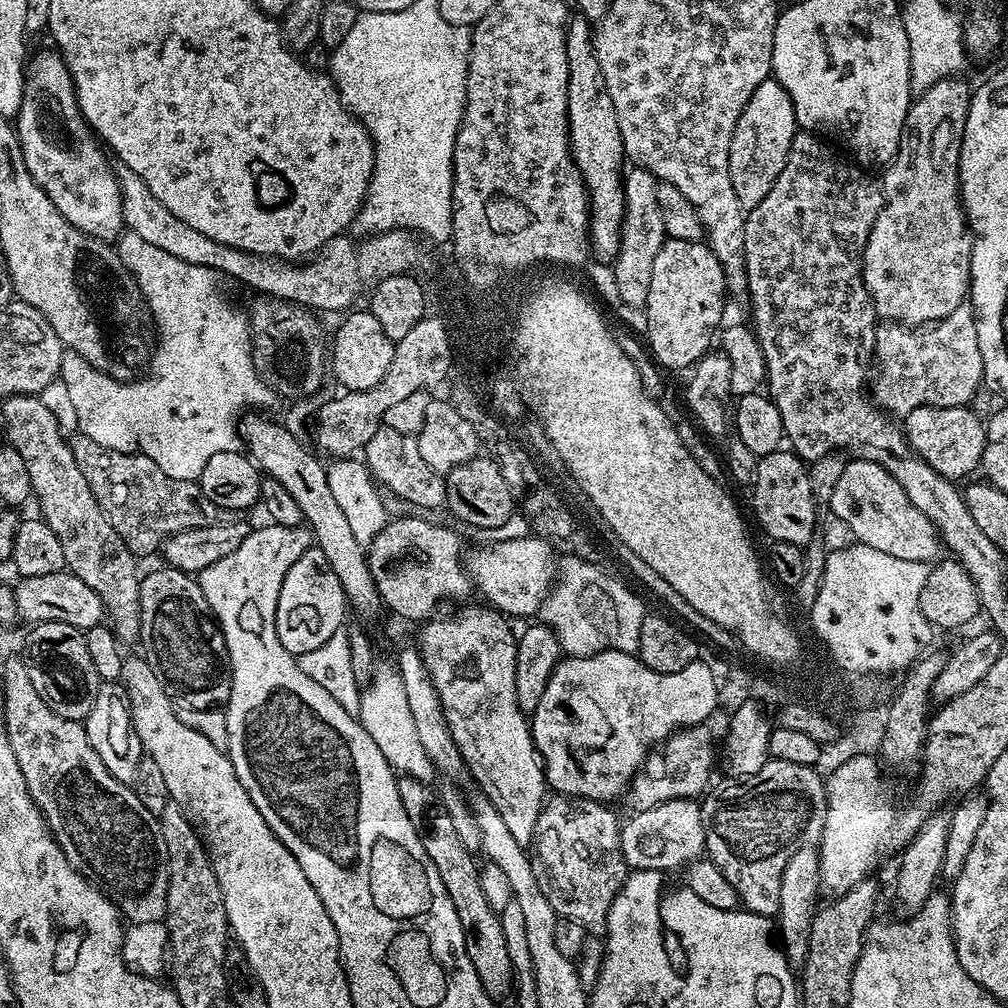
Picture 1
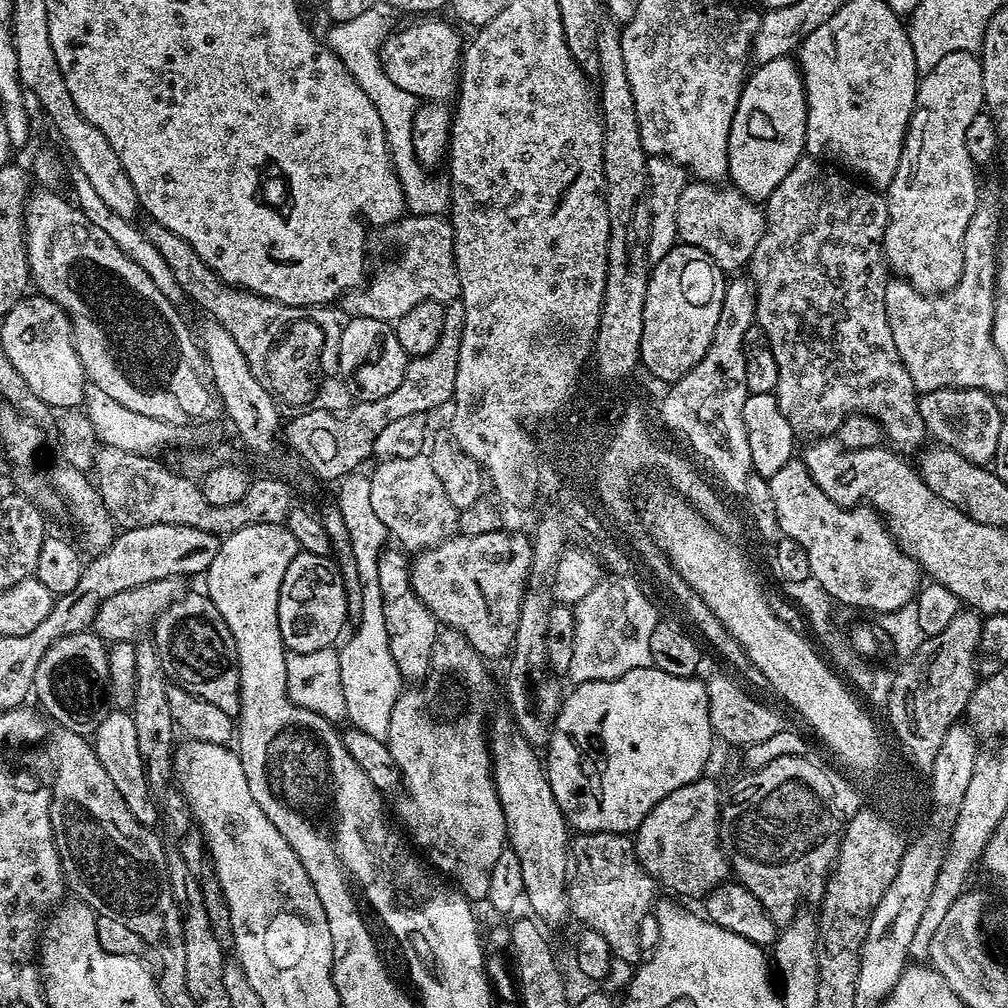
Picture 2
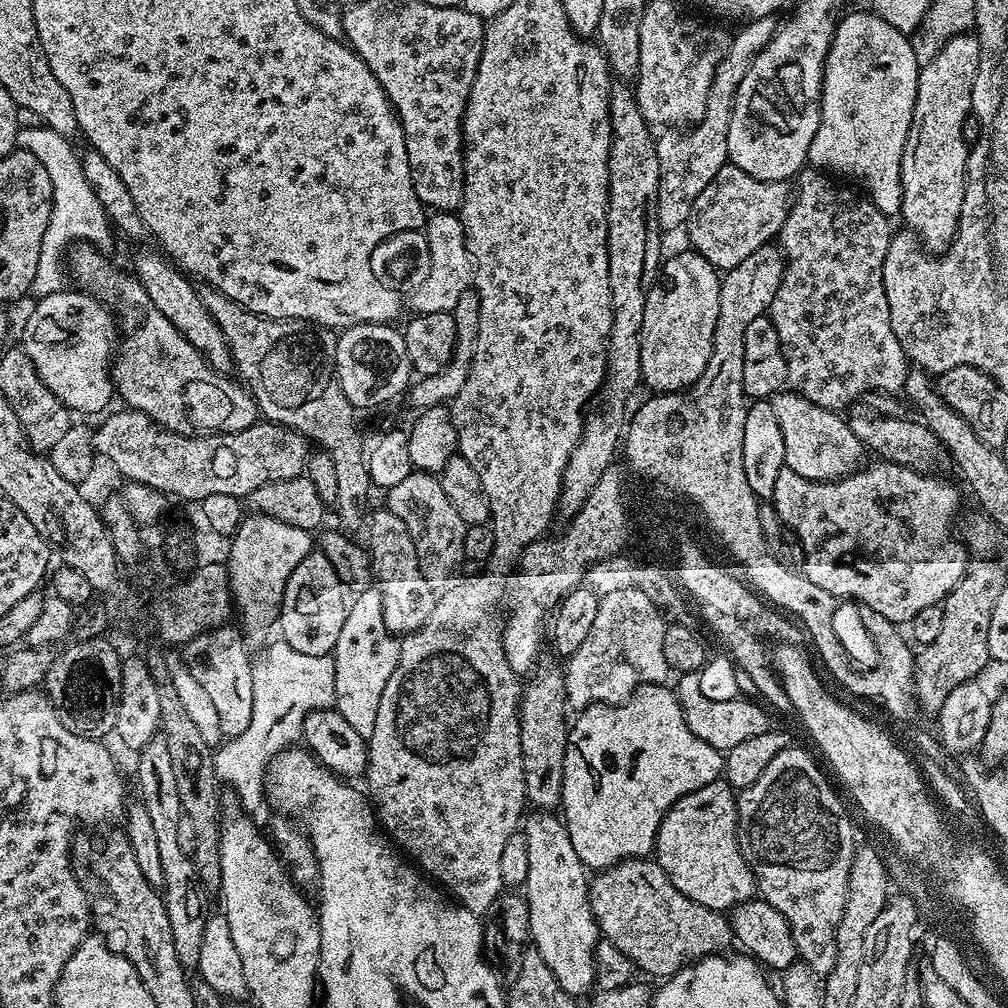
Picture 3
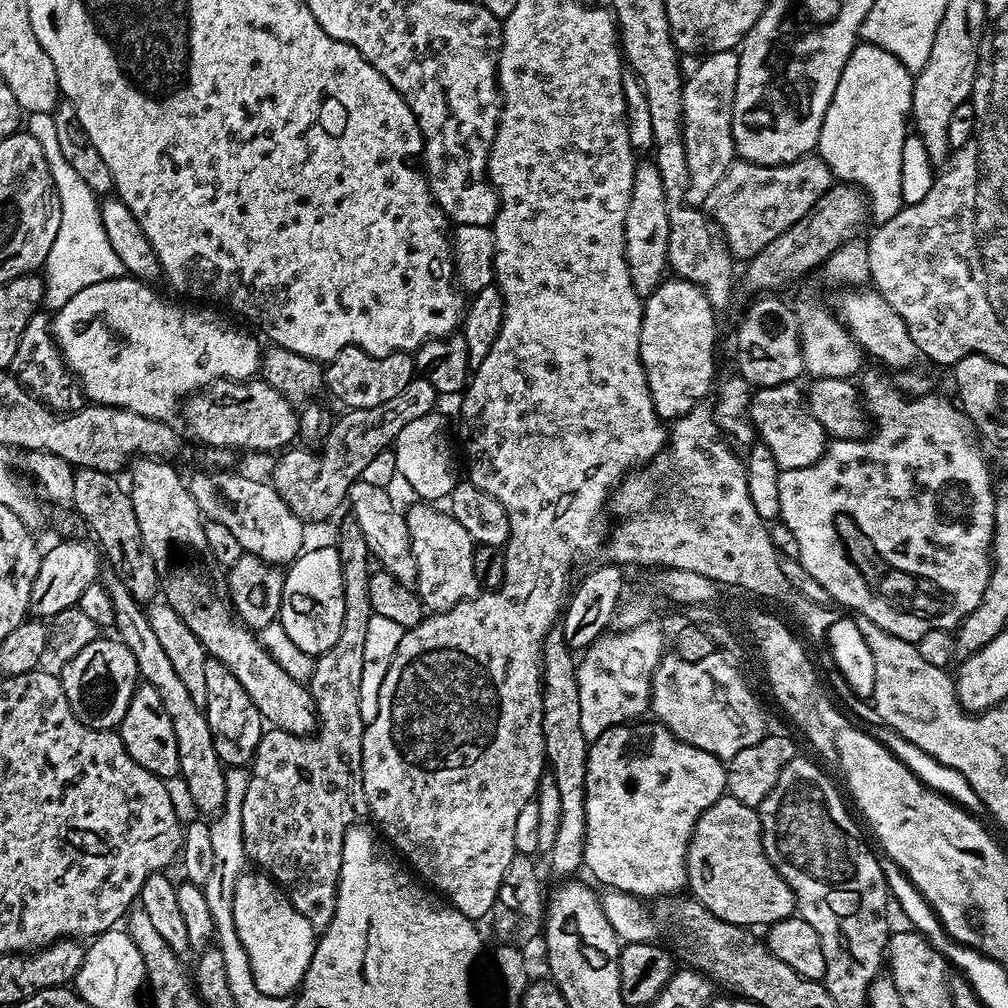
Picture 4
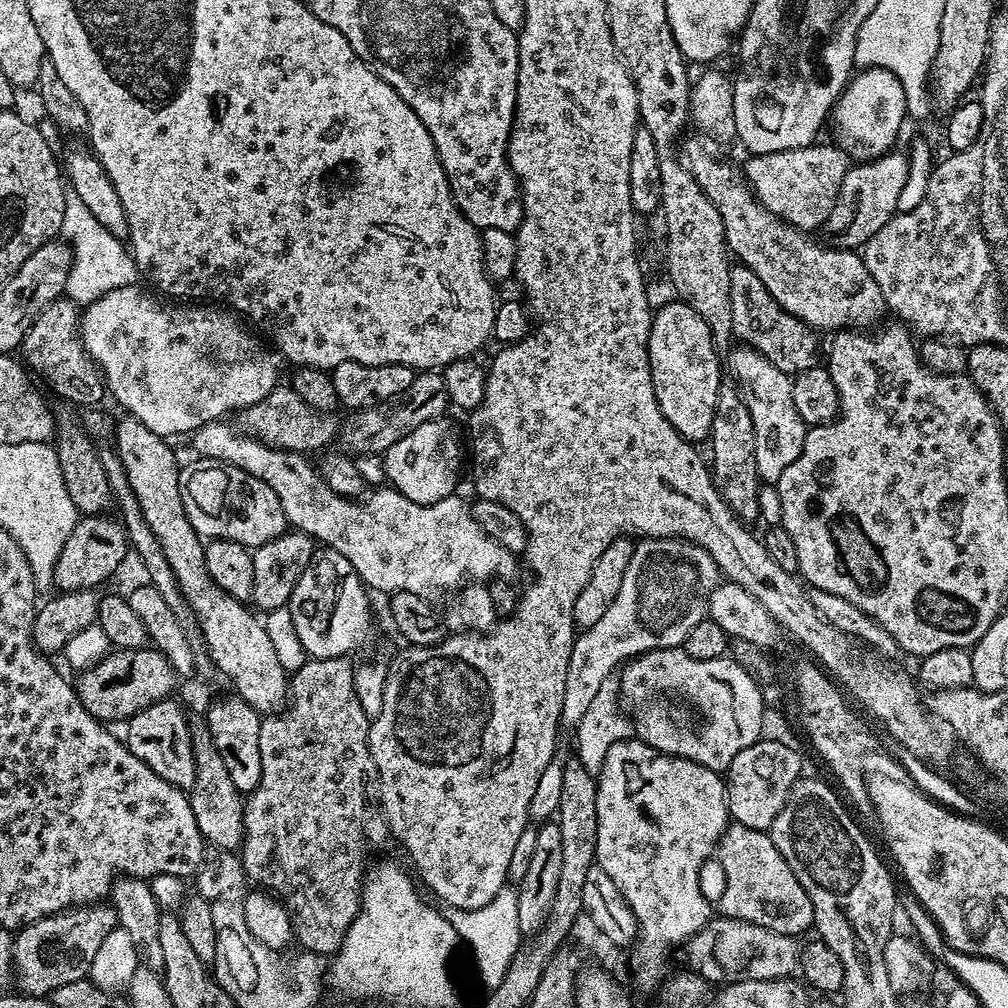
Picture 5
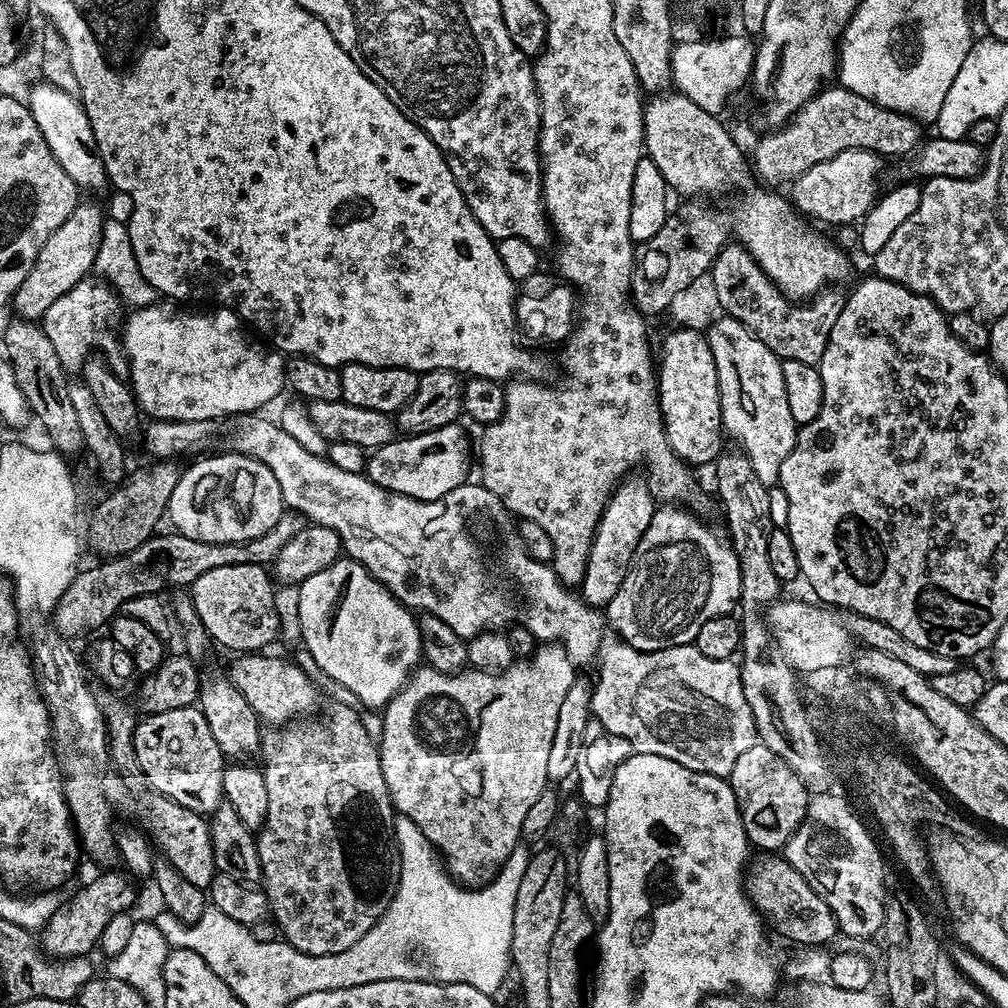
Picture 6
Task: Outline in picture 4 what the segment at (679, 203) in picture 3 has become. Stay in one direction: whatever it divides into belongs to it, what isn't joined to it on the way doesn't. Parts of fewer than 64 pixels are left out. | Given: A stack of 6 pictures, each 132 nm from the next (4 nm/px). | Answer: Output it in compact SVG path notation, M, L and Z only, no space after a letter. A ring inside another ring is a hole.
M709 52L684 81L684 145L688 167L687 203L703 205L710 190L722 182L728 168L737 159L736 143L732 137L732 115L738 82L740 53Z

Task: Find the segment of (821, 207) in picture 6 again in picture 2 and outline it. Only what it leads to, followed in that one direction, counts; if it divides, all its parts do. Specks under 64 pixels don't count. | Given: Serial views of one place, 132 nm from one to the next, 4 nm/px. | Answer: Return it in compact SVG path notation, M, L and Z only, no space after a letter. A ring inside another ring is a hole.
M690 182L678 197L677 237L690 246L698 246L725 270L740 268L751 261L754 246L764 233L764 208L749 200L738 189L716 182Z

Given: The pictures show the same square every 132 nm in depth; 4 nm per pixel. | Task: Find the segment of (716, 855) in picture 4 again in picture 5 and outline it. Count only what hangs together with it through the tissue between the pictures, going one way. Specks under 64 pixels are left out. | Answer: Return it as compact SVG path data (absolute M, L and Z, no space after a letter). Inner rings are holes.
M735 822L729 823L724 833L720 835L720 843L718 845L718 860L720 856L720 868L724 871L724 876L728 881L724 884L724 893L720 896L720 908L718 904L718 912L721 916L728 916L731 920L741 920L742 922L750 922L754 926L766 926L766 930L778 930L778 934L786 934L787 936L799 937L800 932L804 932L813 927L812 903L806 894L806 890L802 886L802 882L798 882L798 878L794 874L794 870L790 870L790 866L786 862L786 858L782 858L782 854L778 854L778 846L774 846L771 835L768 832L759 832L752 830L750 826L744 826Z

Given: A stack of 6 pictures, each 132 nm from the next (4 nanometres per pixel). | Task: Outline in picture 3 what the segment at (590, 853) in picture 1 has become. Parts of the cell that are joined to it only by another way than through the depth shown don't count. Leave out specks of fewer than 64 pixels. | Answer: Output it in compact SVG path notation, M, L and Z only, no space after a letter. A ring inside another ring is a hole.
M655 859L622 860L612 868L597 871L591 877L588 897L601 937L613 943L632 965L648 976L673 976L695 964L697 960L703 960L705 956L719 956L727 953L728 947L733 947L731 919L725 913L698 906L698 902L686 898L686 894L682 894L682 890L678 890L674 882L670 882Z

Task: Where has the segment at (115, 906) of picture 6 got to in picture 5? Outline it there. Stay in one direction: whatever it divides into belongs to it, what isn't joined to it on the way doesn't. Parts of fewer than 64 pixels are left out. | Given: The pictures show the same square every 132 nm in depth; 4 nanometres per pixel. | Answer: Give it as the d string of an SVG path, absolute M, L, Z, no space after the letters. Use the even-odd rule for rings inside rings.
M108 902L81 904L19 929L12 941L14 984L25 996L47 997L66 982L78 982L92 971L98 946L117 927L116 910Z

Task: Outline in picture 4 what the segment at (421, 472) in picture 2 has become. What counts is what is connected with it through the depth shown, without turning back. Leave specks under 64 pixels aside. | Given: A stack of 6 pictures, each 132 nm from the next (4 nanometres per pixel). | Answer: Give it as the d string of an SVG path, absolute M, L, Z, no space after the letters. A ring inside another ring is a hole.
M415 502L406 508L409 538L412 539L413 558L416 559L417 576L414 583L425 609L429 613L445 612L458 602L479 596L482 585L474 574L474 554L477 545L466 534L462 522L453 518L451 511L444 512L432 502Z

